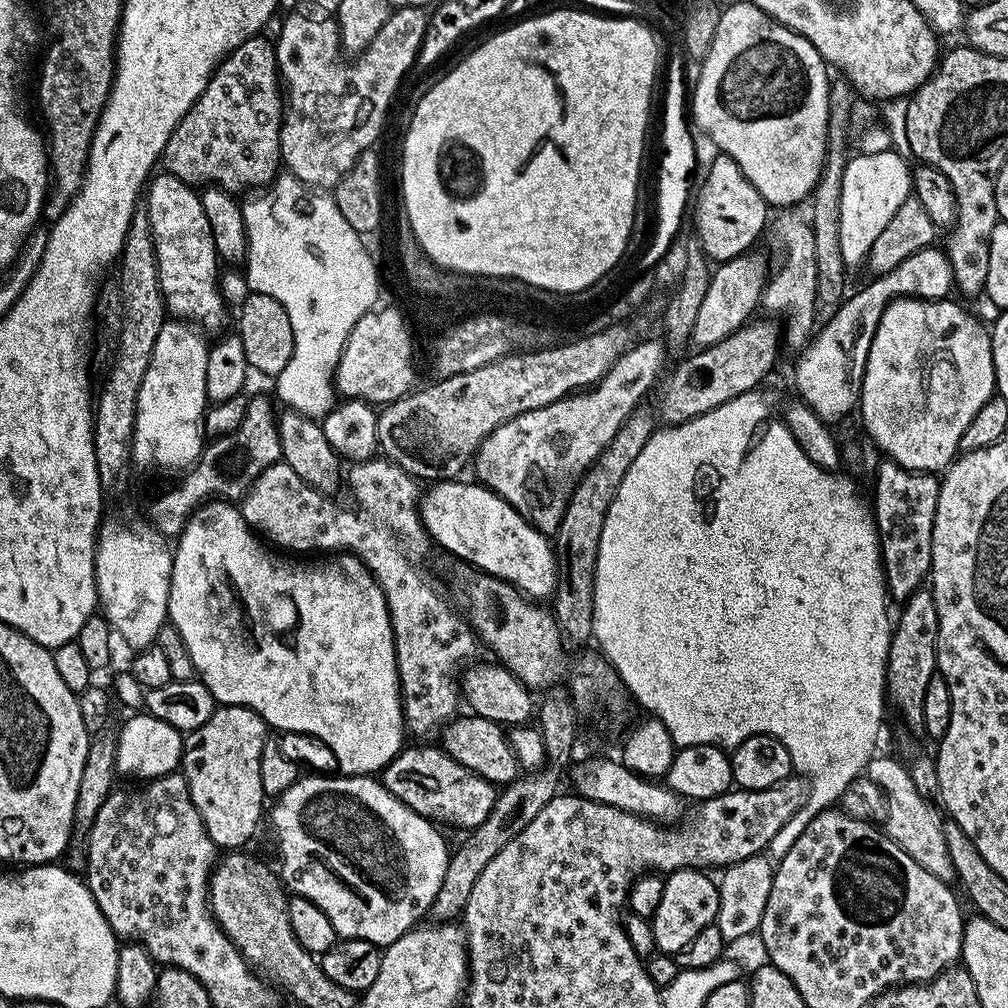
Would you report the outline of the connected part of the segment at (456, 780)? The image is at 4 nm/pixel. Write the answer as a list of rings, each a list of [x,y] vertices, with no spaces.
[[[440,746],[405,747],[383,768],[382,783],[387,792],[394,794],[394,798],[401,800],[406,807],[413,808],[419,816],[436,822],[445,820],[465,830],[476,829],[486,820],[498,795],[497,785],[459,764]]]

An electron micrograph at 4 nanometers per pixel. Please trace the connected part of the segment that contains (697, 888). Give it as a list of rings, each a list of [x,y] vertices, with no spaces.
[[[677,868],[667,873],[662,896],[650,917],[656,947],[661,953],[681,952],[706,926],[716,922],[720,890],[717,881],[707,875],[707,871],[699,868]]]

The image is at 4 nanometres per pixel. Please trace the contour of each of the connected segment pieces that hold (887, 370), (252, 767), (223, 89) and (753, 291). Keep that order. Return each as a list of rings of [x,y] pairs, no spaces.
[[[901,298],[894,299],[885,306],[885,312],[878,322],[876,332],[871,333],[868,344],[868,361],[864,364],[862,379],[859,381],[859,403],[858,415],[864,419],[864,428],[868,431],[868,436],[884,451],[883,455],[887,459],[893,460],[898,466],[902,466],[911,472],[939,473],[947,469],[957,455],[962,430],[970,426],[970,418],[982,410],[982,402],[986,402],[996,392],[996,379],[994,378],[994,358],[992,357],[992,337],[989,329],[984,328],[963,308],[960,304],[955,304],[952,298],[941,300],[922,300]]]
[[[237,704],[217,707],[209,720],[183,737],[182,775],[188,784],[187,797],[198,810],[210,838],[220,850],[240,850],[244,843],[256,832],[260,824],[260,811],[264,808],[266,797],[262,786],[260,759],[269,739],[270,729],[264,719],[254,710]]]
[[[260,34],[251,36],[221,60],[208,80],[206,90],[202,90],[194,106],[170,134],[164,147],[162,164],[174,178],[193,186],[219,186],[233,194],[263,189],[276,179],[282,168],[280,126],[284,123],[286,100],[282,95],[273,41],[264,38]]]
[[[753,254],[735,256],[715,265],[709,278],[709,289],[698,308],[698,318],[694,321],[691,343],[697,349],[709,348],[711,344],[722,342],[731,332],[736,332],[743,324],[749,323],[751,314],[761,303],[764,286],[770,275],[763,262]]]

